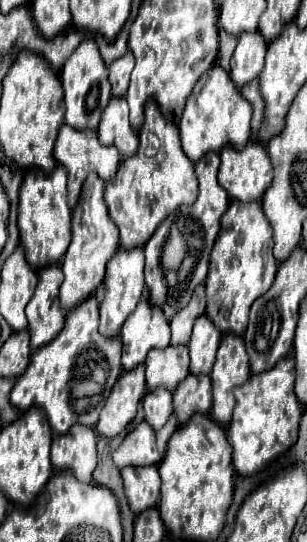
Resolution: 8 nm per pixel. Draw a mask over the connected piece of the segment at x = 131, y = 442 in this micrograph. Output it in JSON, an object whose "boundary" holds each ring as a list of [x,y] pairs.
{"boundary":[[[147,421],[135,425],[121,441],[121,445],[113,453],[117,467],[141,467],[141,465],[155,465],[161,461],[161,455],[155,447],[155,431]]]}

